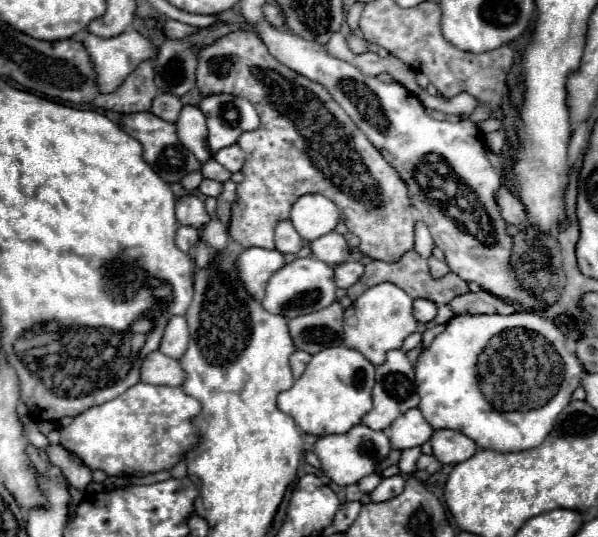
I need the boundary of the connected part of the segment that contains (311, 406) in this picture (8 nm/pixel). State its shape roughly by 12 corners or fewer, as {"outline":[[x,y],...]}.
{"outline":[[334,346],[278,408],[306,434],[344,434],[372,408],[374,366]]}

